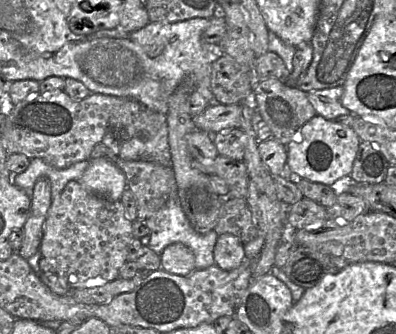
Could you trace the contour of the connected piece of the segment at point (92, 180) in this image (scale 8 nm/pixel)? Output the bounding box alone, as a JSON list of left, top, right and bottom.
[79,157,127,201]

